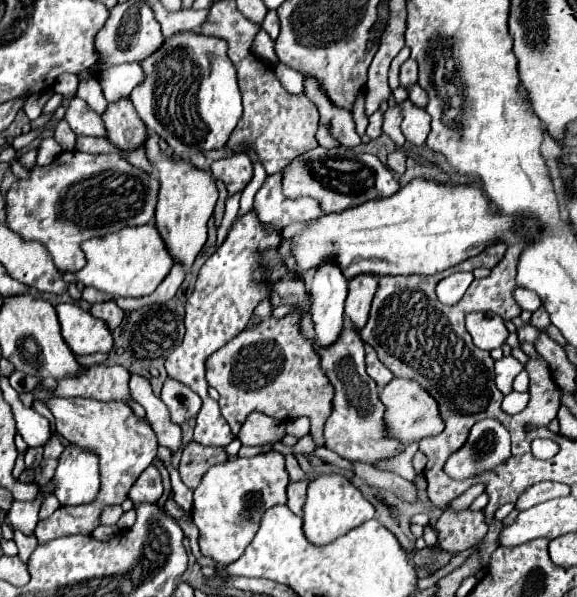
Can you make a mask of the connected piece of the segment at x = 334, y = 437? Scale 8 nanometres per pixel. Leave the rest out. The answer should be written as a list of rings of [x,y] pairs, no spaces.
[[[345,323],[337,341],[327,347],[317,345],[317,353],[321,359],[321,367],[335,387],[333,411],[327,417],[323,429],[325,445],[341,457],[361,463],[373,463],[397,455],[403,447],[383,429],[383,403],[379,401],[375,381],[365,373],[365,347],[355,325]]]

